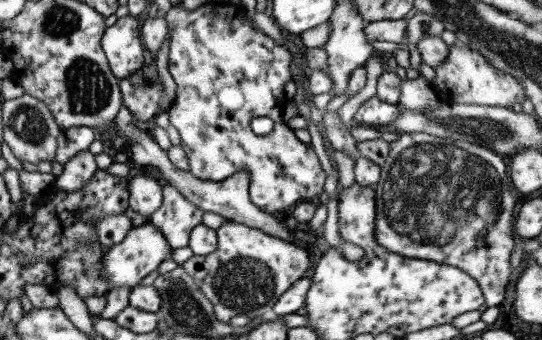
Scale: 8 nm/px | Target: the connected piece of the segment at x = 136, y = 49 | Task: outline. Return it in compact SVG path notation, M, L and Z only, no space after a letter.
M137 16L118 18L114 25L106 27L101 46L106 54L112 73L120 80L139 70L144 61L144 45L138 29Z

